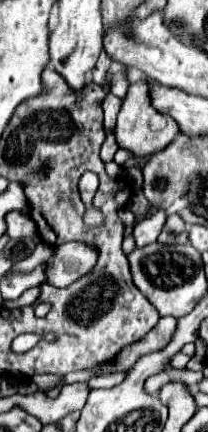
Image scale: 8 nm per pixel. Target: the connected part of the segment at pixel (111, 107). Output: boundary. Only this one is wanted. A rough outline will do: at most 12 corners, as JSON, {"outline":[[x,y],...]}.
{"outline":[[107,93],[103,101],[105,131],[115,129],[121,99]]}

